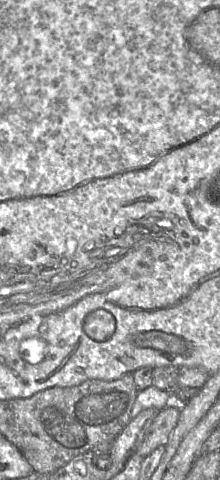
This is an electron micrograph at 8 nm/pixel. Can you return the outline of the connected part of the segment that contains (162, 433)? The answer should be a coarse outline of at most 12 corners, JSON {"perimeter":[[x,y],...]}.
{"perimeter":[[180,405],[160,410],[134,452],[146,457],[166,445]]}

